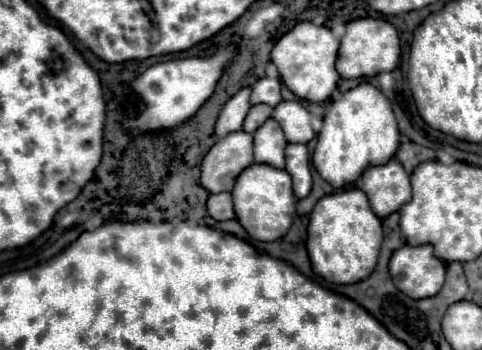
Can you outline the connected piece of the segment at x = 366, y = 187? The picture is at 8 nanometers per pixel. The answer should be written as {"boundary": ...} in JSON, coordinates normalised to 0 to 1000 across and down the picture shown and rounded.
{"boundary":[[[824,457],[757,486],[741,514],[741,537],[761,554],[766,583],[786,623],[803,623],[853,571],[849,497]]]}

